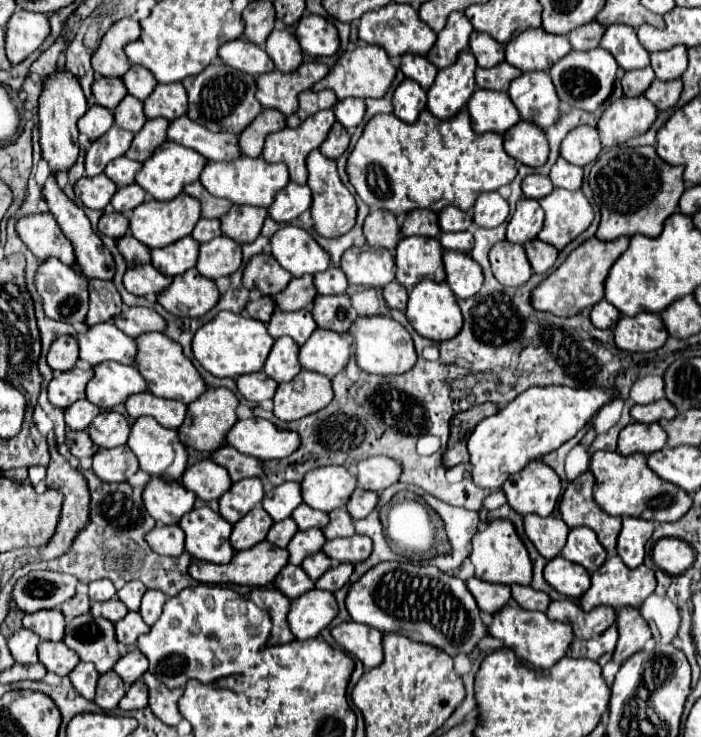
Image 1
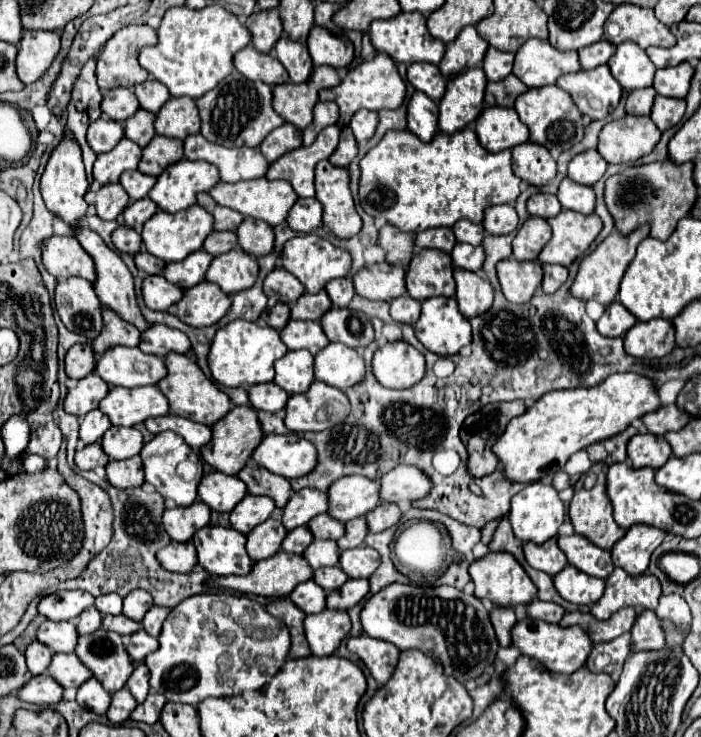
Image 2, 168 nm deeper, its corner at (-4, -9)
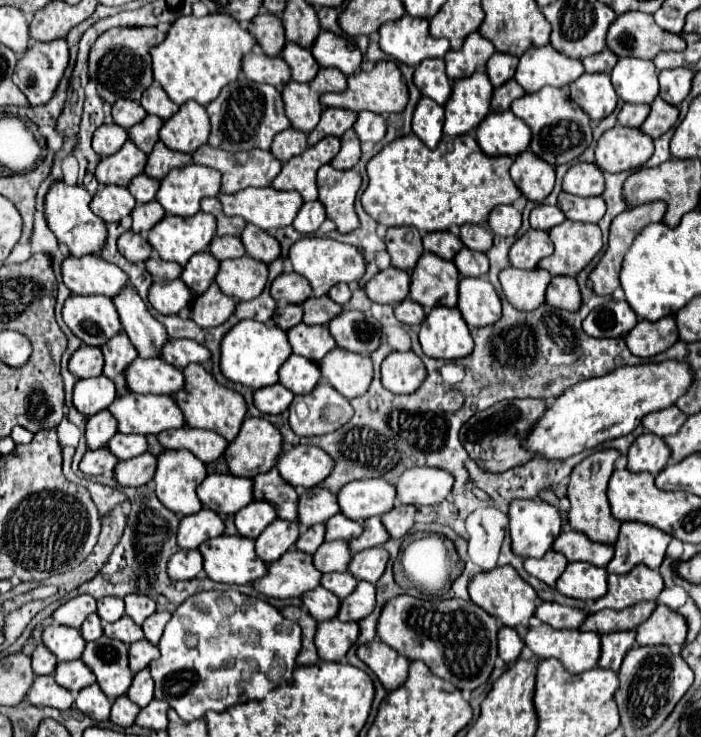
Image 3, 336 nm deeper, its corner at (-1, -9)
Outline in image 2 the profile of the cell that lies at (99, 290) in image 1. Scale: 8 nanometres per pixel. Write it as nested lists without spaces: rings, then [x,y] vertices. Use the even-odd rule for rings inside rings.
[[[102,307],[102,331],[100,335],[92,341],[92,349],[100,355],[106,351],[106,347],[112,345],[128,345],[136,347],[140,339],[140,331],[132,325],[126,323],[118,313],[114,313],[108,307]]]

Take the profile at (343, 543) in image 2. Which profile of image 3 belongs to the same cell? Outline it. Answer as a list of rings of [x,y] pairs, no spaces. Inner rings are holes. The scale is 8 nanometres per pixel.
[[[379,517],[367,519],[367,521],[363,523],[363,527],[365,527],[365,531],[363,531],[359,537],[355,537],[353,541],[349,541],[349,543],[351,543],[351,551],[355,551],[355,553],[359,553],[359,551],[363,551],[363,549],[379,547],[379,545],[383,545],[383,543],[387,543],[387,541],[391,539]]]

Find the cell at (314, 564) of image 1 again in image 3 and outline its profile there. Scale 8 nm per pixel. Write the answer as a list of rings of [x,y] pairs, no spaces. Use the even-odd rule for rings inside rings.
[[[345,571],[345,573],[325,573],[321,579],[321,585],[335,593],[339,599],[345,599],[351,595],[351,591],[357,587],[357,579]]]

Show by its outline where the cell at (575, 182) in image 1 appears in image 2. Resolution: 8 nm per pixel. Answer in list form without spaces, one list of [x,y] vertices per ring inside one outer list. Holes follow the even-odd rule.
[[[570,177],[562,179],[556,197],[558,197],[562,209],[574,209],[574,211],[580,211],[584,215],[588,215],[588,213],[594,211],[596,197],[594,197],[592,187],[578,185]]]

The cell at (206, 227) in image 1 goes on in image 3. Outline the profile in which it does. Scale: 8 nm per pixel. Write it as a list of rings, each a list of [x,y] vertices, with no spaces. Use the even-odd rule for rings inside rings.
[[[233,235],[215,237],[215,239],[211,241],[209,251],[211,251],[219,261],[235,259],[235,257],[243,257],[243,255],[245,255],[245,247],[243,247],[241,239],[239,239],[239,237],[233,237]]]

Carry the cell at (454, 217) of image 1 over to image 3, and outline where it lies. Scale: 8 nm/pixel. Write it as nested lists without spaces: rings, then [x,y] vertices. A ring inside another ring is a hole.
[[[463,225],[459,237],[467,249],[481,251],[481,253],[487,253],[493,245],[493,233],[481,225]]]

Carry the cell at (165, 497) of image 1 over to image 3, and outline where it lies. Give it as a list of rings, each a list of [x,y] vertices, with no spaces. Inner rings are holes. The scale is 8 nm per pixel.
[[[203,509],[199,511],[199,515],[189,515],[181,519],[177,543],[181,549],[191,551],[197,549],[207,539],[219,537],[223,533],[225,533],[225,523],[221,521],[221,517],[215,511]]]

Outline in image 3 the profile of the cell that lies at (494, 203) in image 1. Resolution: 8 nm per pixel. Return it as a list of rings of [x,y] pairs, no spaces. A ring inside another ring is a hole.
[[[499,205],[491,211],[487,225],[495,235],[501,237],[517,235],[521,229],[521,211],[517,211],[513,205]]]

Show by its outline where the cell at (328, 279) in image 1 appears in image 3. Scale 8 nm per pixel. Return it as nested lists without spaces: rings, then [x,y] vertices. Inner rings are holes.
[[[339,283],[339,285],[331,287],[329,297],[331,297],[335,303],[345,305],[345,303],[351,299],[351,289],[349,289],[349,285],[347,285],[347,283]]]

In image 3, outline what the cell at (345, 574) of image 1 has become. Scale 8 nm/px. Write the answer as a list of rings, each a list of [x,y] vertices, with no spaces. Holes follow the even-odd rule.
[[[359,581],[359,587],[341,601],[339,617],[341,621],[361,621],[375,609],[375,585]]]

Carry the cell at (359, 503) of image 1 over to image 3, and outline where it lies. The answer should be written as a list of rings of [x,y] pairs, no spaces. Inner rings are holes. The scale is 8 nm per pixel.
[[[397,505],[381,519],[383,519],[383,525],[387,527],[387,531],[391,531],[391,537],[401,539],[401,537],[409,535],[409,531],[415,523],[417,511],[419,511],[417,505]]]

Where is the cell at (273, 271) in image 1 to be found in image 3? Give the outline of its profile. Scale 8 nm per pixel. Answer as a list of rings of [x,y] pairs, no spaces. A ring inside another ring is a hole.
[[[283,273],[271,283],[271,297],[275,301],[287,301],[301,305],[313,295],[309,281],[297,273]]]

